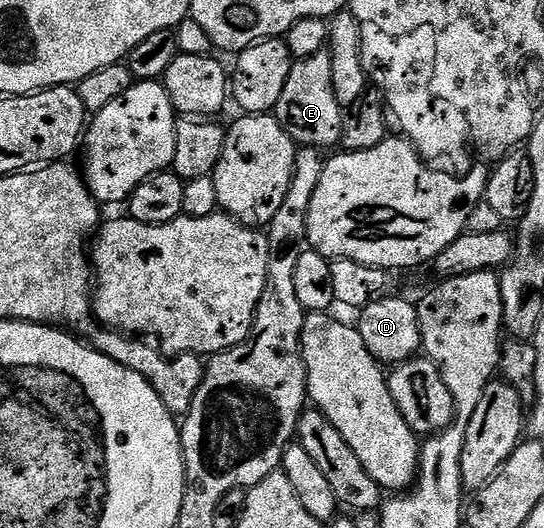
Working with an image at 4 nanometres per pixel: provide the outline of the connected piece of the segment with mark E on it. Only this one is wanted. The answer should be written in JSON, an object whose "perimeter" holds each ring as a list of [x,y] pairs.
{"perimeter":[[[326,50],[295,61],[273,113],[284,132],[288,132],[290,139],[299,147],[315,146],[325,151],[326,146],[337,147],[341,143],[344,108],[336,100],[336,92],[332,92],[332,60]]]}

